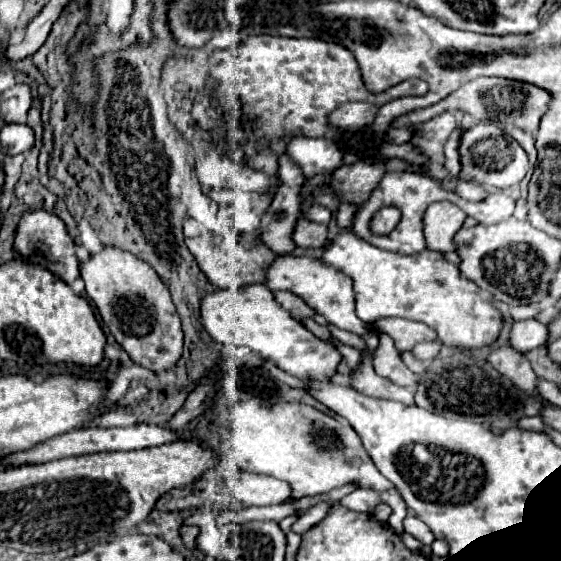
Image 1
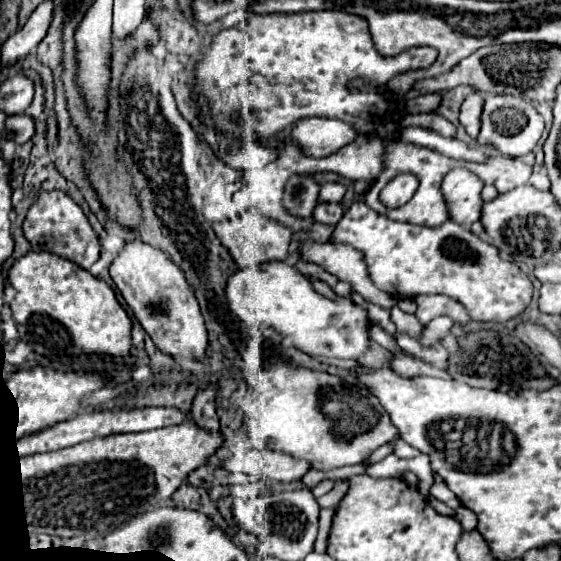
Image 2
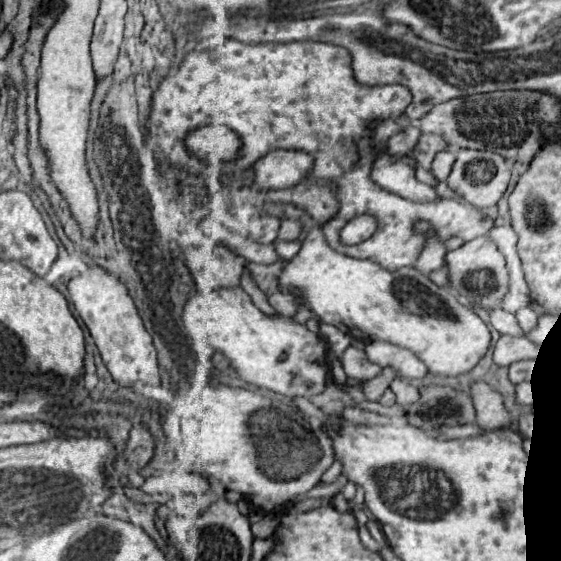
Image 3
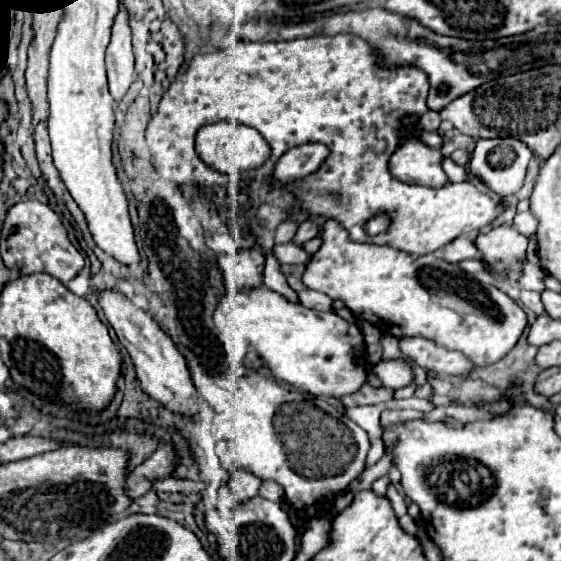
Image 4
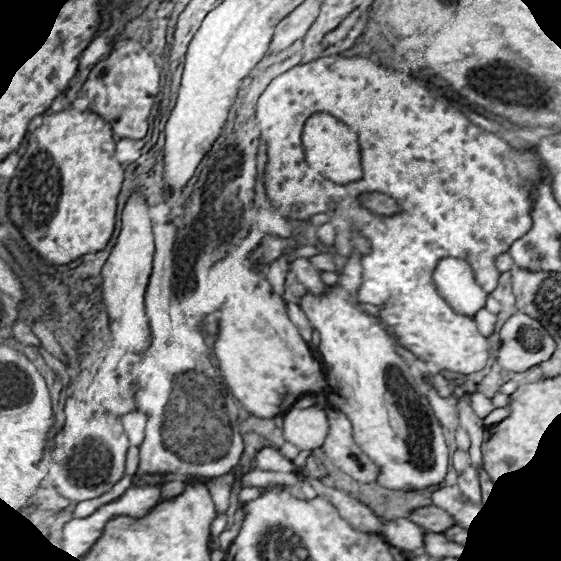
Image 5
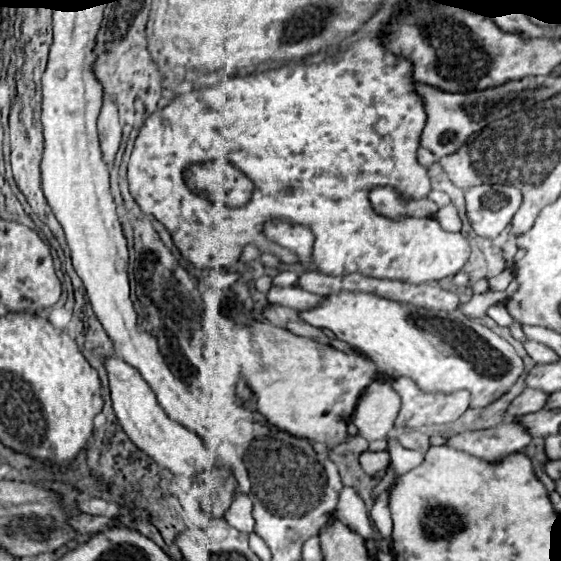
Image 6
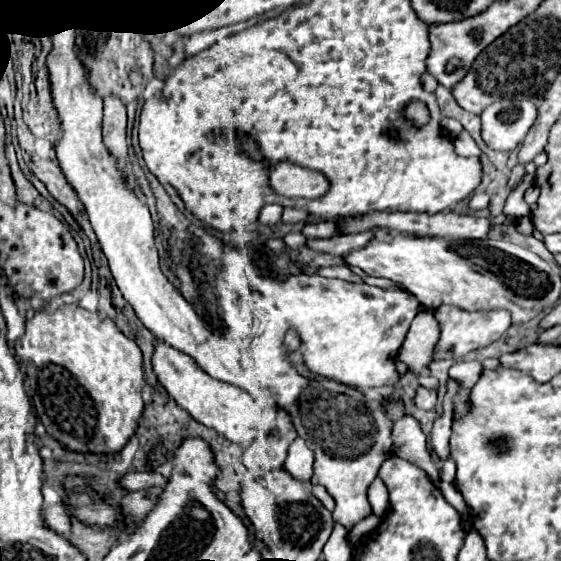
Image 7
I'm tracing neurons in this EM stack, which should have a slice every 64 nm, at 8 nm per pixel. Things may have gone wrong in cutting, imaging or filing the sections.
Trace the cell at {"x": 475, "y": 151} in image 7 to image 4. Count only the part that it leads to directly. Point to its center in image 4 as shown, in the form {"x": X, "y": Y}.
{"x": 457, "y": 174}

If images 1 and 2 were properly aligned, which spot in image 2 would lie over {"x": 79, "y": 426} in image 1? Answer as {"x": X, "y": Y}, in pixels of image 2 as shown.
{"x": 104, "y": 409}

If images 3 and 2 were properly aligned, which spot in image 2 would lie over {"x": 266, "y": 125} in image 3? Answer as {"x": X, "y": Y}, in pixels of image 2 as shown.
{"x": 295, "y": 97}

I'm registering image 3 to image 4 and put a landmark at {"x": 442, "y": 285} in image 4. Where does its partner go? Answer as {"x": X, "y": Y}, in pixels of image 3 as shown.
{"x": 416, "y": 297}

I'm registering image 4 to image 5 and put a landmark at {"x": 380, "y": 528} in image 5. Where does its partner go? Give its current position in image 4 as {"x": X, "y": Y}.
{"x": 520, "y": 398}

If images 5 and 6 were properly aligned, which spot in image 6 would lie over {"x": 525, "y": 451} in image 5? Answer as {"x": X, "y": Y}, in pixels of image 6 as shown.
{"x": 559, "y": 290}

